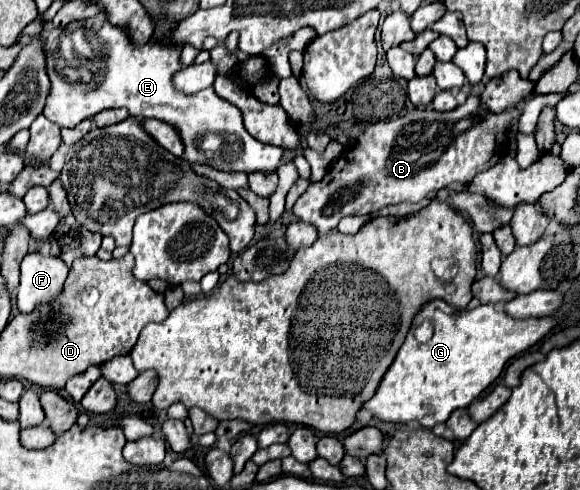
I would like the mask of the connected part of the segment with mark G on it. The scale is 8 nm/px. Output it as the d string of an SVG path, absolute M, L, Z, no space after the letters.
M551 290L515 296L505 304L509 316L503 312L503 304L481 304L475 310L455 310L445 300L429 300L417 312L377 392L363 406L379 420L391 424L415 420L423 428L433 428L437 422L445 422L455 408L467 408L477 400L481 392L499 378L511 358L539 342L555 326L555 320L539 316L549 316L559 304L561 294Z

